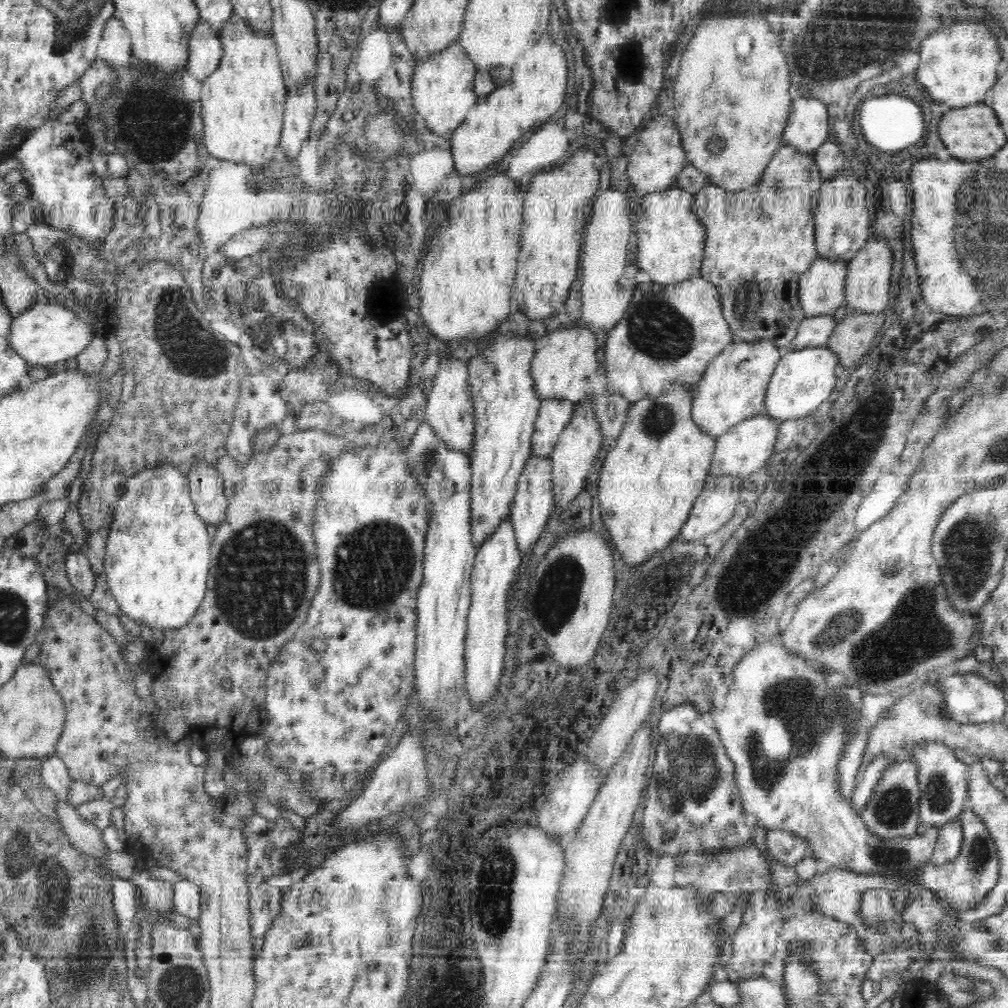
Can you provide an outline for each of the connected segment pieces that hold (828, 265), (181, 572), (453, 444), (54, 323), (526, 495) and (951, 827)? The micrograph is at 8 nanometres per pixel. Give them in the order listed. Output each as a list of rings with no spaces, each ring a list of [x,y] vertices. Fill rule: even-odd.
[[[819,257],[799,278],[798,298],[806,317],[833,315],[845,304],[847,263]]]
[[[172,464],[158,465],[126,480],[124,494],[118,500],[114,520],[109,525],[104,574],[107,586],[120,605],[121,612],[133,621],[150,628],[182,628],[196,614],[207,593],[208,573],[211,567],[211,542],[207,524],[196,514],[189,493],[189,480]]]
[[[458,360],[443,361],[438,365],[432,382],[432,390],[426,398],[425,420],[448,449],[471,455],[475,446],[475,426],[467,363]]]
[[[36,302],[24,312],[14,317],[8,343],[10,347],[22,356],[31,368],[36,366],[48,367],[59,362],[65,362],[76,357],[90,344],[97,335],[94,327],[80,319],[72,310],[60,303]]]
[[[532,454],[529,456],[526,467],[522,470],[518,478],[518,488],[516,488],[515,502],[510,510],[512,526],[515,532],[516,542],[522,554],[532,551],[540,534],[544,532],[544,526],[548,518],[553,513],[553,482],[552,482],[552,460],[549,456],[542,458]]]
[[[959,820],[945,824],[938,835],[930,862],[936,866],[951,863],[962,848],[963,830]]]

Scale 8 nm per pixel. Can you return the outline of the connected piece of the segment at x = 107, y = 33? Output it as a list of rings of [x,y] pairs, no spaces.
[[[114,12],[111,20],[104,27],[102,38],[97,48],[97,56],[107,60],[116,68],[128,68],[132,58],[130,34]]]

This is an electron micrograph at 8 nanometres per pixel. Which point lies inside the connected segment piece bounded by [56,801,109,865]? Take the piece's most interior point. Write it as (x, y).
(85, 836)

